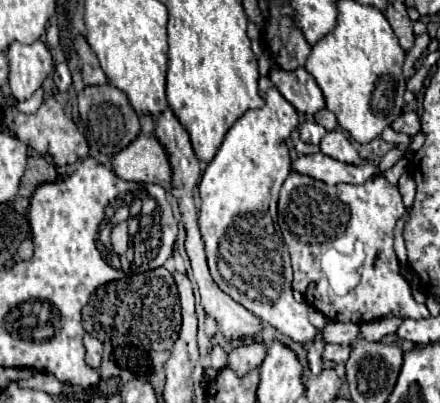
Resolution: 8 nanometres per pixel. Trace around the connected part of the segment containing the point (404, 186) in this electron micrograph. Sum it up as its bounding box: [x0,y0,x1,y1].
[398,175,416,211]

